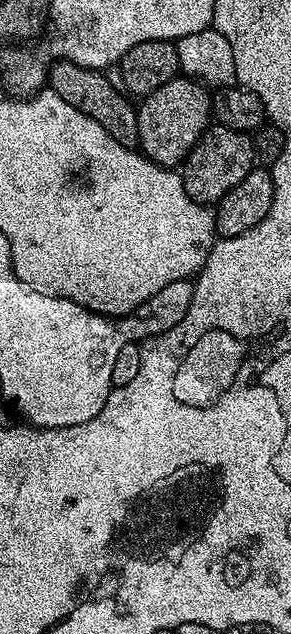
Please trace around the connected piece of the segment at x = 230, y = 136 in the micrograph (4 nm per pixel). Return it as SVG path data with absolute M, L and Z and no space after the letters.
M212 125L200 136L182 164L184 188L195 203L215 205L223 195L230 193L230 189L234 189L234 185L238 185L238 181L242 181L242 177L246 177L246 173L252 171L253 166L251 138L243 131Z

